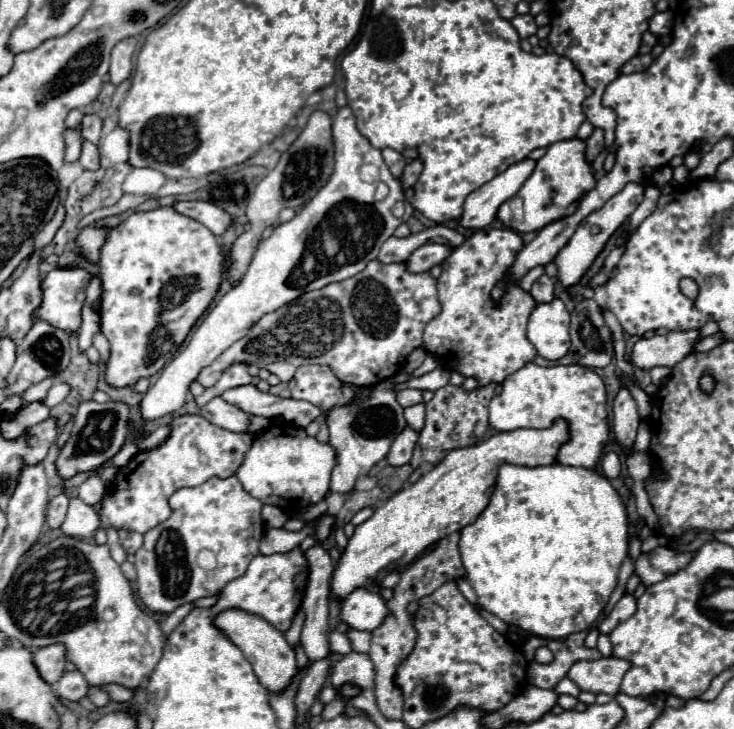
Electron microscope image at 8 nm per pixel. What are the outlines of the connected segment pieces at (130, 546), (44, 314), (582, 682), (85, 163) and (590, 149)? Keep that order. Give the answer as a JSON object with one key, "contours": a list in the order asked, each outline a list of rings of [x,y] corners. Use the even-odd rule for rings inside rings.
{"contours":[[[[118,530],[120,534],[120,544],[126,550],[126,554],[134,554],[142,546],[142,534],[130,532],[130,530]]],[[[52,270],[42,282],[42,304],[36,310],[36,320],[46,320],[66,332],[80,328],[80,310],[84,302],[84,288],[88,286],[90,274],[84,270]]],[[[610,656],[592,662],[584,662],[584,660],[576,662],[570,668],[568,678],[574,680],[580,690],[588,690],[592,694],[604,692],[614,696],[620,690],[620,682],[628,670],[630,670],[628,660]]],[[[92,142],[82,144],[82,156],[80,156],[80,166],[84,170],[98,170],[100,168],[100,154],[98,148]]],[[[594,130],[586,140],[586,158],[592,162],[604,150],[604,130]]]]}

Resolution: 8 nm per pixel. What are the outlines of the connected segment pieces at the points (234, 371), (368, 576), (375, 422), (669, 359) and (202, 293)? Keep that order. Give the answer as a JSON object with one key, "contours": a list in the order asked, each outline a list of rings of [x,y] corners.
{"contours":[[[[234,362],[232,366],[228,366],[228,370],[220,376],[220,380],[212,386],[212,388],[206,388],[198,398],[196,398],[196,404],[198,406],[204,406],[210,402],[210,398],[214,396],[220,396],[222,392],[230,390],[230,388],[236,388],[236,386],[244,386],[244,384],[250,384],[252,382],[252,376],[248,374],[248,364],[244,362]]],[[[558,418],[546,430],[518,428],[512,432],[498,432],[474,446],[450,450],[442,462],[436,464],[430,472],[422,474],[416,484],[388,498],[374,510],[372,518],[356,526],[356,532],[348,540],[340,564],[332,574],[332,592],[338,598],[344,598],[354,588],[370,586],[370,580],[380,582],[388,572],[408,566],[428,546],[472,524],[488,506],[498,468],[504,462],[524,464],[528,468],[556,464],[560,446],[568,442],[568,436],[566,420]]],[[[428,354],[426,360],[412,372],[398,372],[392,378],[380,382],[368,398],[364,400],[354,400],[346,406],[334,406],[328,412],[328,428],[330,428],[330,444],[336,450],[338,462],[332,470],[332,480],[330,480],[330,492],[340,492],[340,494],[350,494],[354,490],[354,484],[360,476],[368,474],[370,468],[374,464],[378,464],[380,460],[386,458],[390,446],[392,446],[392,438],[396,438],[396,434],[400,434],[400,430],[404,430],[406,420],[404,420],[404,408],[396,402],[396,386],[410,380],[410,378],[418,378],[424,376],[426,372],[432,372],[438,366],[438,358],[434,354]]],[[[674,330],[666,336],[640,338],[632,350],[632,362],[644,370],[656,366],[674,368],[674,364],[694,352],[698,342],[700,330]]],[[[172,208],[134,212],[110,230],[100,254],[100,330],[110,342],[110,356],[104,368],[104,380],[108,386],[134,386],[140,378],[152,378],[158,374],[174,358],[194,322],[210,306],[222,280],[222,268],[224,252],[216,242],[216,236],[204,224],[182,216]]]]}

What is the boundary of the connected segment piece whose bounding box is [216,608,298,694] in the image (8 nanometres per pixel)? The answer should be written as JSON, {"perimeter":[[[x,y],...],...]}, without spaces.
{"perimeter":[[[234,608],[220,612],[216,616],[216,626],[242,650],[246,660],[252,664],[252,670],[258,676],[260,684],[268,692],[280,694],[280,690],[288,688],[288,682],[292,682],[292,678],[298,674],[298,666],[296,666],[296,652],[286,642],[280,630],[276,630],[272,624],[268,624],[260,616],[248,614],[244,610],[234,610]]]}

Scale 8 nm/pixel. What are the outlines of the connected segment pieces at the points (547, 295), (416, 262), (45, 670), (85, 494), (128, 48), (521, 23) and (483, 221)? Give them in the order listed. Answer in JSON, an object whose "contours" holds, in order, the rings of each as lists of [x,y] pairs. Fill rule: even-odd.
{"contours":[[[[542,274],[534,284],[532,284],[532,290],[530,290],[532,298],[540,304],[540,302],[552,302],[554,298],[554,280],[546,274]]],[[[424,244],[420,248],[416,248],[410,258],[406,260],[406,268],[408,272],[416,274],[416,272],[426,272],[432,266],[440,264],[446,256],[450,254],[450,248],[444,244]]],[[[52,644],[52,646],[44,646],[40,650],[34,650],[34,664],[36,664],[40,676],[48,684],[56,682],[64,674],[64,666],[66,666],[64,646]]],[[[90,476],[80,488],[78,488],[78,498],[82,498],[86,504],[96,504],[102,500],[106,492],[104,482],[100,480],[100,476]]],[[[128,38],[128,40],[122,40],[114,46],[112,50],[112,64],[110,64],[110,82],[114,86],[122,84],[124,80],[128,80],[130,72],[132,72],[132,54],[134,54],[134,48],[136,48],[136,40],[134,38]]],[[[518,14],[518,16],[514,16],[512,18],[512,26],[520,34],[520,38],[528,38],[528,36],[536,34],[536,30],[538,30],[538,26],[536,26],[536,22],[534,22],[534,18],[530,14],[524,14],[524,16]]],[[[534,160],[516,162],[506,172],[498,174],[494,180],[486,182],[484,186],[468,194],[464,202],[464,212],[460,216],[460,226],[470,230],[486,228],[496,218],[498,206],[508,198],[516,196],[520,186],[532,174],[534,166],[536,166]]]]}

